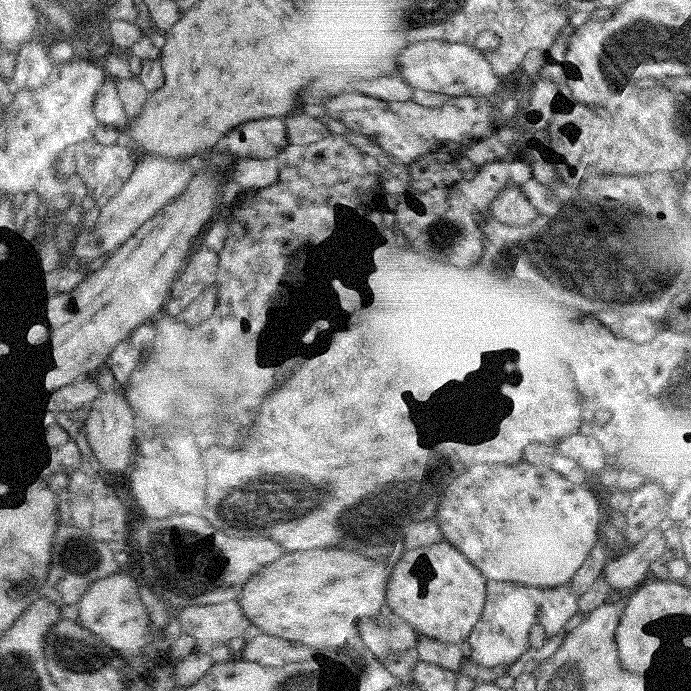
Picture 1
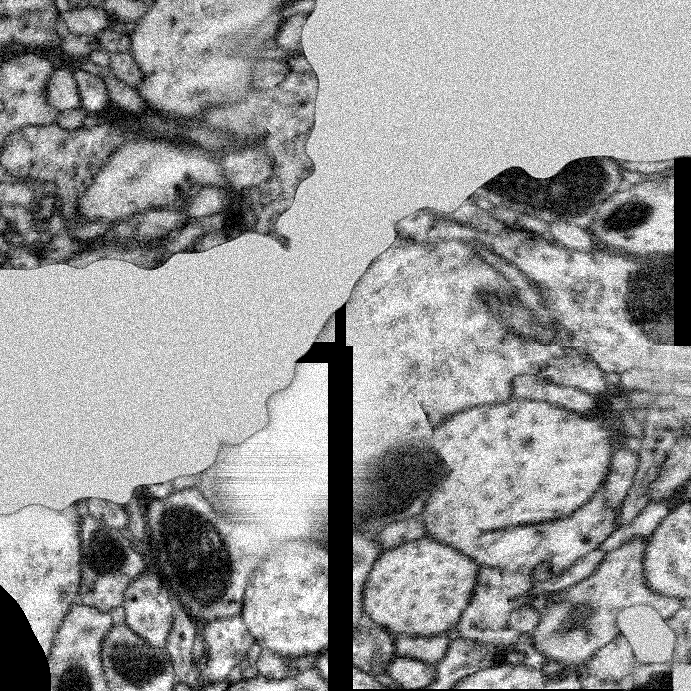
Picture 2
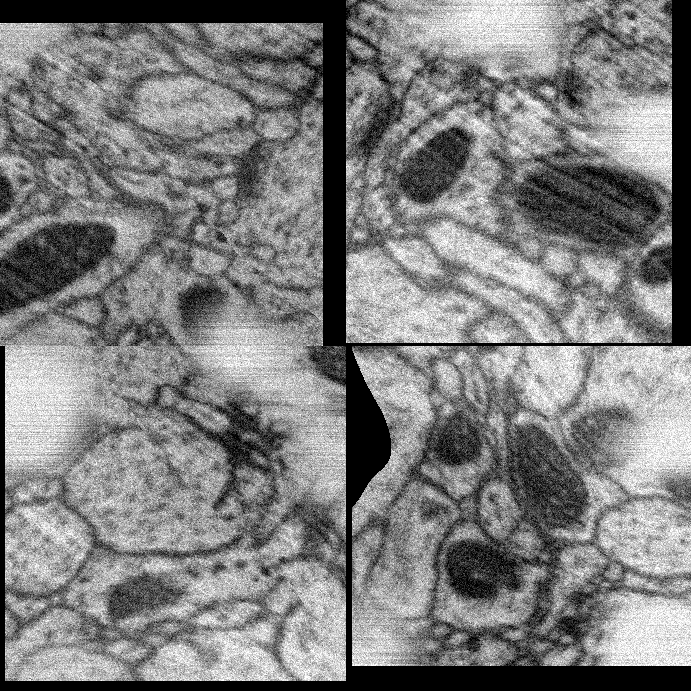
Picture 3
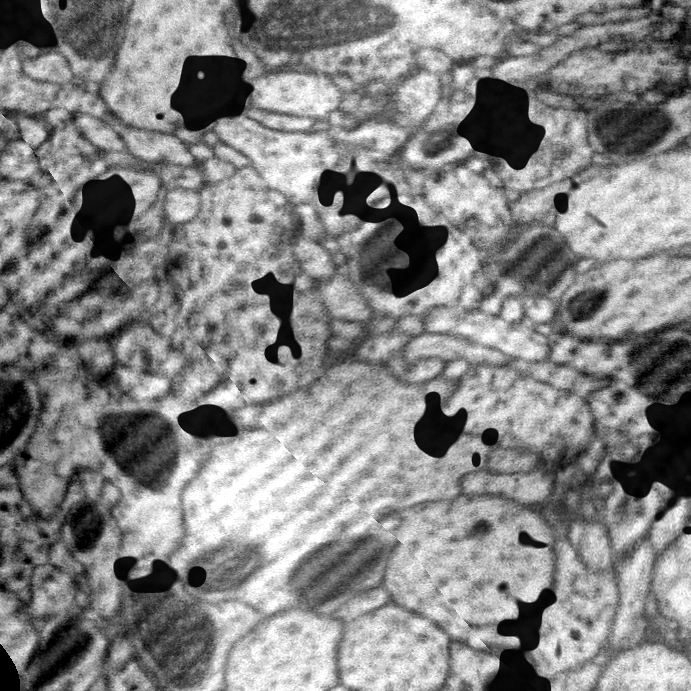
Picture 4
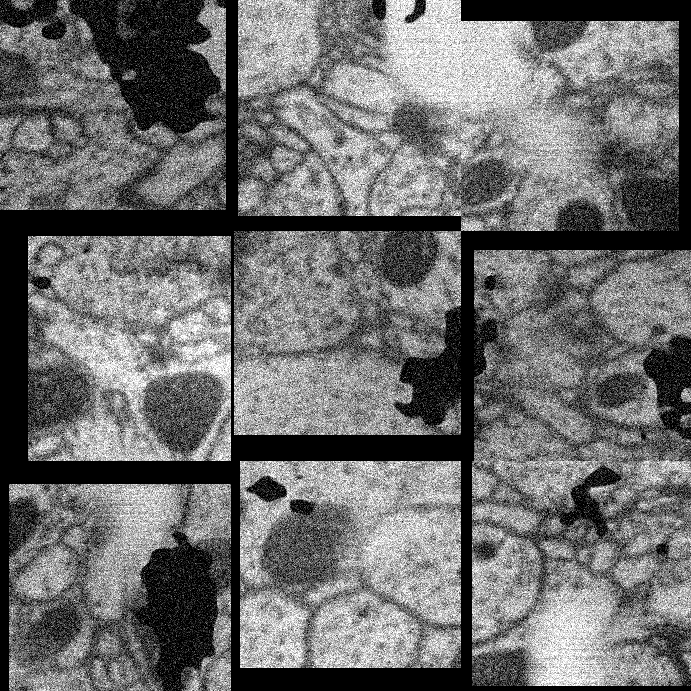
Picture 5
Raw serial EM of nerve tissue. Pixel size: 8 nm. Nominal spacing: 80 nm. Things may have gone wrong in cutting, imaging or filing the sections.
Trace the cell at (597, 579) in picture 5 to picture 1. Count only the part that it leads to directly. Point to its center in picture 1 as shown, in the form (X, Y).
(506, 628)

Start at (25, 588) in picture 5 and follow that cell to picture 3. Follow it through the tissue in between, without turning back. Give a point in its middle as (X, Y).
(448, 378)

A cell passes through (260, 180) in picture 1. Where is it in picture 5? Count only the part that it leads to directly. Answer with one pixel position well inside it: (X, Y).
(247, 195)

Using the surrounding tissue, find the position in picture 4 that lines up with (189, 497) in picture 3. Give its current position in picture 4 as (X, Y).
(500, 557)

